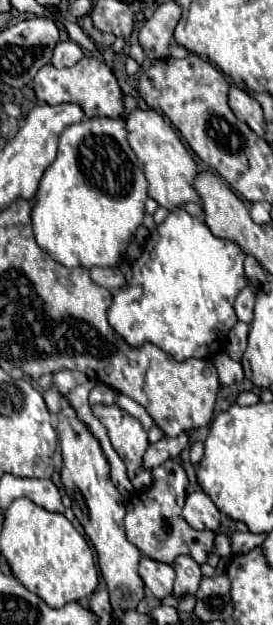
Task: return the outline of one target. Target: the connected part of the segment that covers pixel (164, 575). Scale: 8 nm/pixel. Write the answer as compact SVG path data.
M142 556L140 568L138 568L146 588L156 596L156 598L166 598L172 594L174 588L174 568L170 564L162 564L156 560L150 560Z

